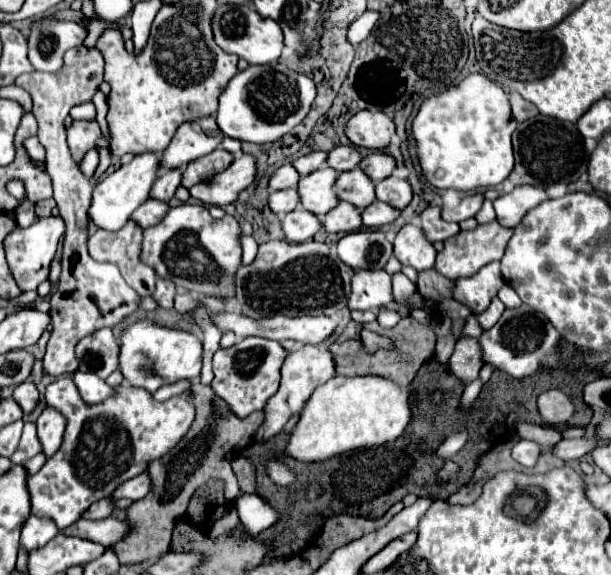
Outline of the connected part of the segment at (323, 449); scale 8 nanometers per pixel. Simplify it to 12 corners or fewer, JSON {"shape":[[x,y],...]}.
{"shape":[[336,375],[316,387],[286,453],[324,461],[398,439],[412,389]]}

